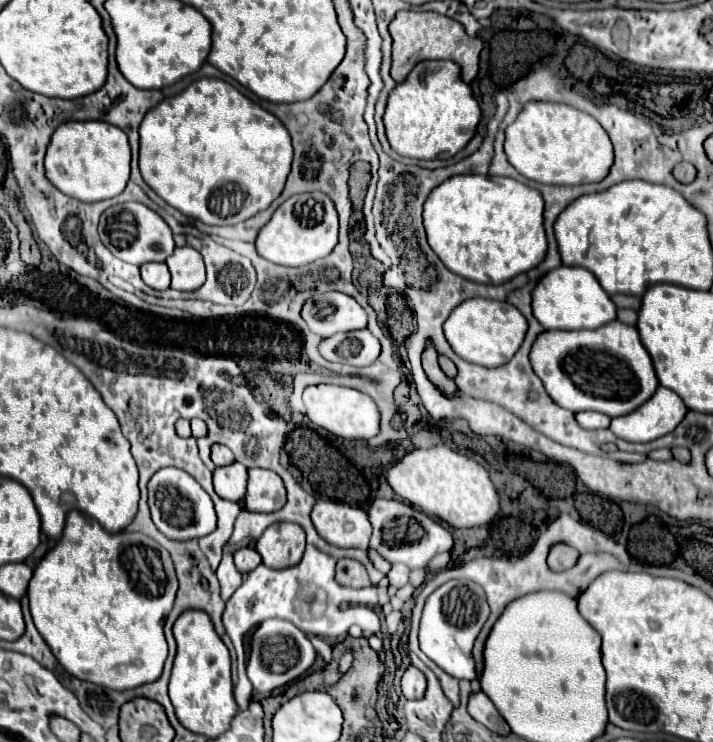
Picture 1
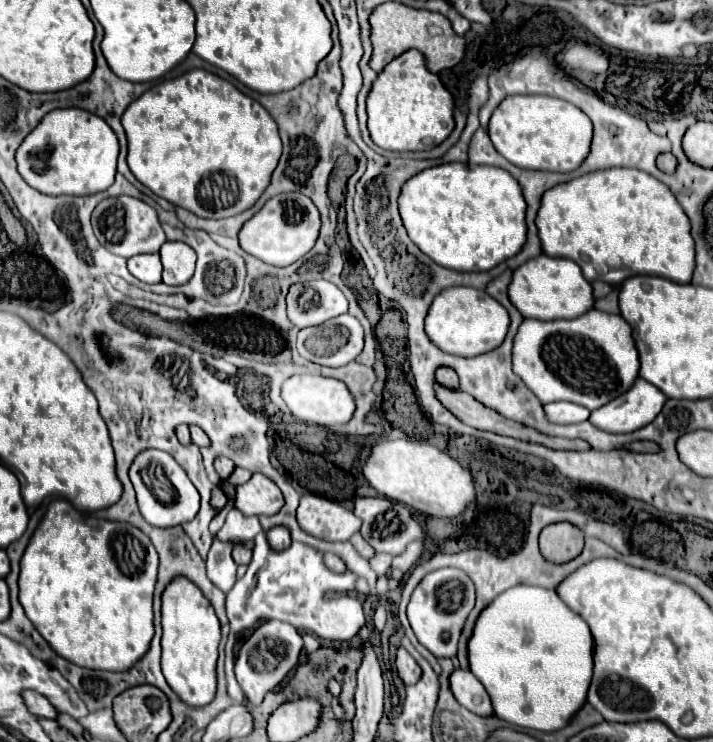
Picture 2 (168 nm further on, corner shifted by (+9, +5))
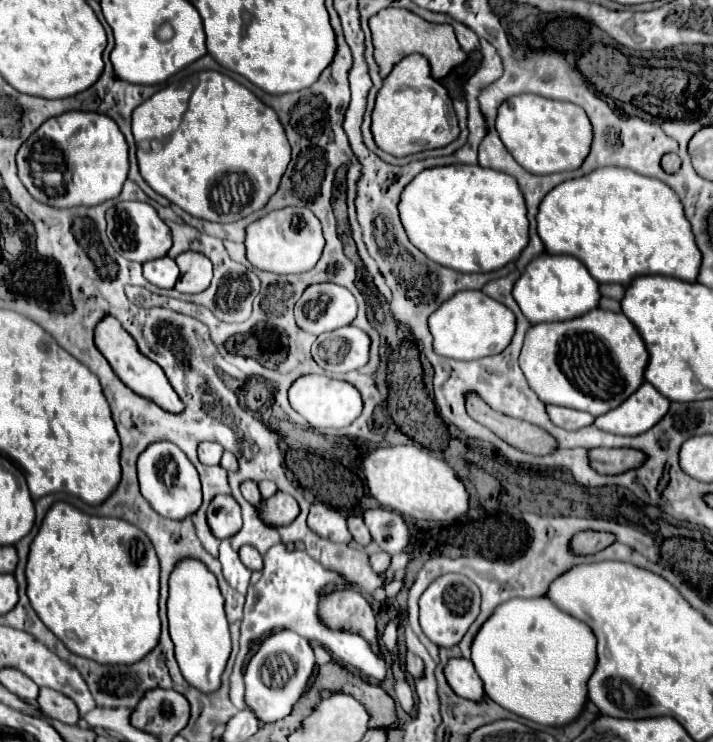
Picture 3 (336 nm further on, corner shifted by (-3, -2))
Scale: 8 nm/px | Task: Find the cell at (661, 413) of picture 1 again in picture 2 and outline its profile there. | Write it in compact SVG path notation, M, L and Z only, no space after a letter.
M638 378L636 384L610 404L594 410L590 422L610 434L628 434L650 424L666 404L664 392Z

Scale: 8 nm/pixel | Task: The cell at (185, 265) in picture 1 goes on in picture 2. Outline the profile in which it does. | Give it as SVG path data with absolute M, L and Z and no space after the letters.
M164 242L160 248L160 258L162 258L162 282L170 286L184 284L192 278L194 274L194 264L196 264L196 252L184 244L184 242Z

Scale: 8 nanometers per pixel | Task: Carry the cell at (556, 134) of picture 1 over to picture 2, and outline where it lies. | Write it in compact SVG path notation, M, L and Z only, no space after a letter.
M506 96L488 126L494 148L514 166L546 172L576 170L590 150L592 122L574 104L552 96Z

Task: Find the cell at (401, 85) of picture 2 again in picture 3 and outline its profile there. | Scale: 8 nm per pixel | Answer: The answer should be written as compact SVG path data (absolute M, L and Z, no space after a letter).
M418 53L406 55L390 71L376 95L372 111L372 135L376 145L394 157L406 157L424 149L446 147L458 137L458 133L460 129L452 101L446 89L432 79L426 57Z

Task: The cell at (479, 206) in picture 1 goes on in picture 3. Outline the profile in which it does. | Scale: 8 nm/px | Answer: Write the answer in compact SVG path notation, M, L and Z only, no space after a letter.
M480 165L424 169L404 187L398 211L410 243L434 263L460 273L496 271L516 261L528 245L526 207L516 179Z

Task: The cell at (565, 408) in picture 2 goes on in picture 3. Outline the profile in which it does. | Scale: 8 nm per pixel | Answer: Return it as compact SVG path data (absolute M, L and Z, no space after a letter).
M548 405L546 411L548 411L554 425L568 429L568 431L582 429L582 427L594 423L594 417L590 413L584 413L584 411L576 411L576 409L568 409L568 407L556 407L556 405Z

